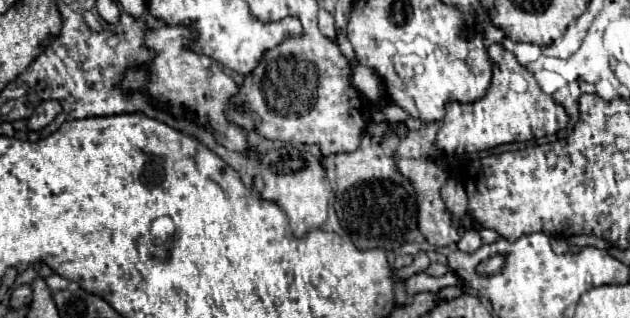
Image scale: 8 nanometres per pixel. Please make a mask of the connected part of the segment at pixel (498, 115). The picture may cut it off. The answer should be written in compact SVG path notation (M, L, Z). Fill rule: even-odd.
M493 43L487 53L493 61L493 81L487 95L475 103L447 105L443 125L435 137L435 149L445 156L485 151L513 141L549 137L565 129L569 123L565 109L541 91L533 73L529 73L511 51L507 51L501 43Z

